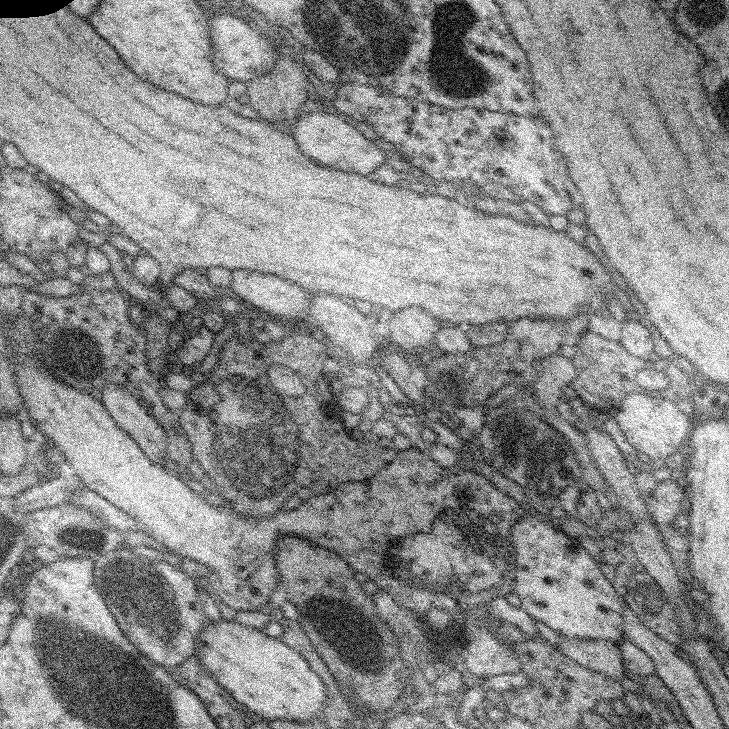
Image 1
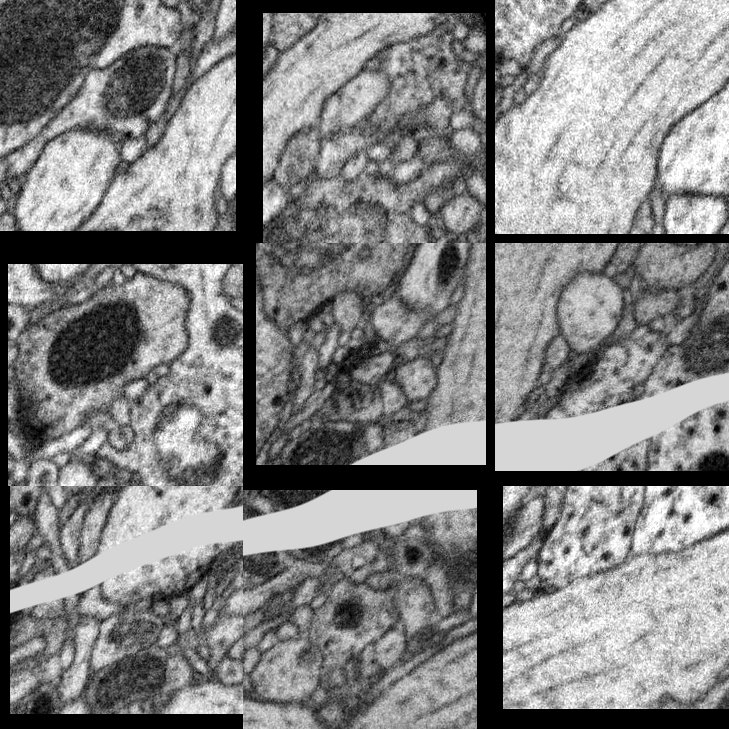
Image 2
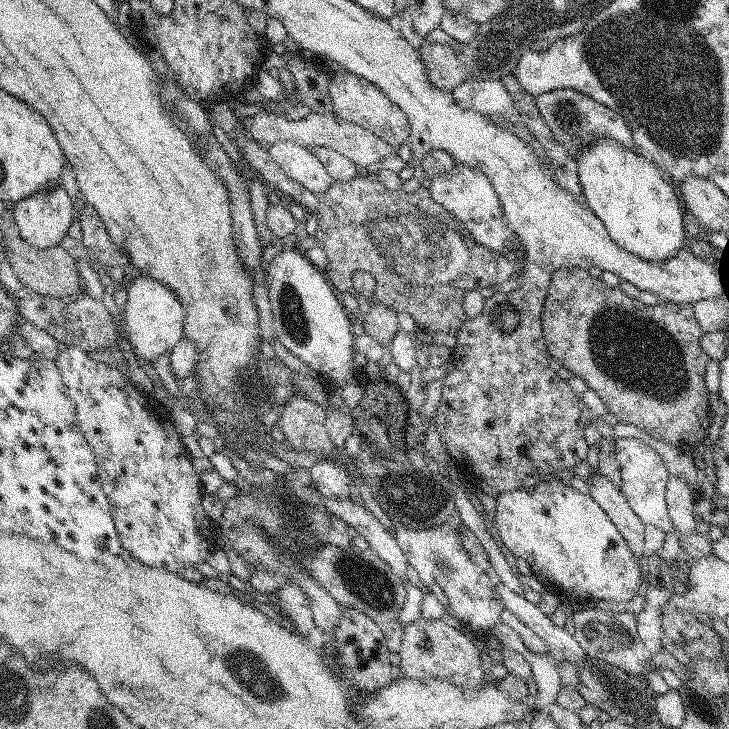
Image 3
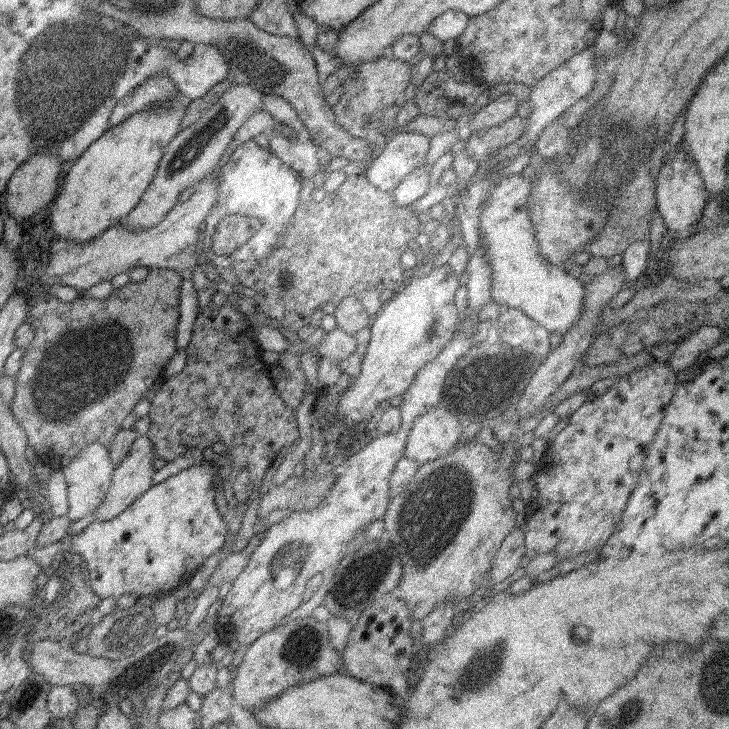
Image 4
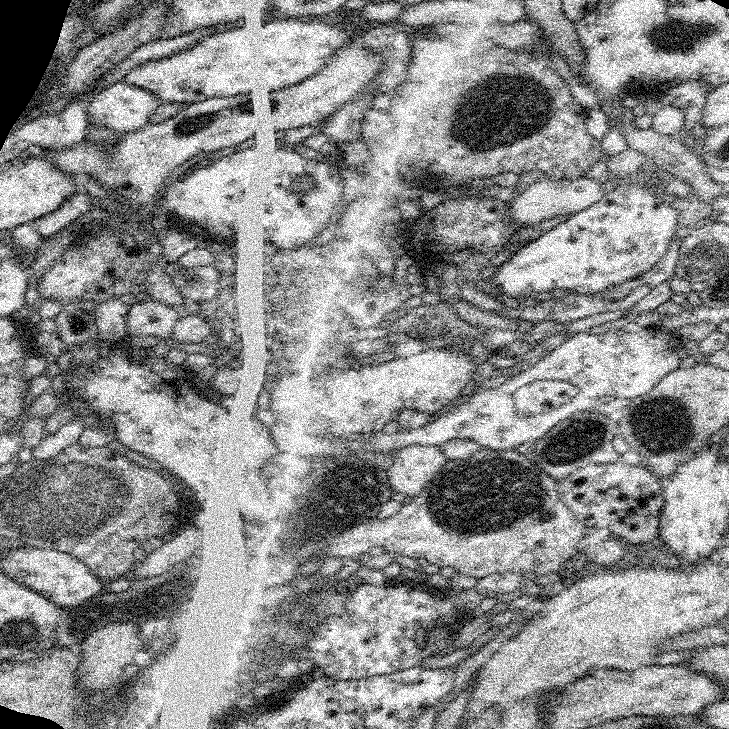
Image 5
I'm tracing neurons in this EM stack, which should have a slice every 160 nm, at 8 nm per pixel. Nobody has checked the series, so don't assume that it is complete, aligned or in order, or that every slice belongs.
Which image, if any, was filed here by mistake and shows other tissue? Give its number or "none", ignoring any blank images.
none

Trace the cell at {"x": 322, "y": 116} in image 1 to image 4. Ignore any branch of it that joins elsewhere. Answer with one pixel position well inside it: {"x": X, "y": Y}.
{"x": 521, "y": 278}

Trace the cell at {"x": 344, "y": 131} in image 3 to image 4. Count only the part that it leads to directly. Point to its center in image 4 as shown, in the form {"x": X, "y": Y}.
{"x": 503, "y": 107}

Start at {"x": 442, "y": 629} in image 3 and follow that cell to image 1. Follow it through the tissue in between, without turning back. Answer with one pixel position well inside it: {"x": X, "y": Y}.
{"x": 654, "y": 425}

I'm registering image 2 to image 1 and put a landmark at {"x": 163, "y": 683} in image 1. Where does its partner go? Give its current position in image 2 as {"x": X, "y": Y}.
{"x": 38, "y": 111}

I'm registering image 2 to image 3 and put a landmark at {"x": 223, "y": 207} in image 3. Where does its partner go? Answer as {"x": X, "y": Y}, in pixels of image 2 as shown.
{"x": 509, "y": 184}

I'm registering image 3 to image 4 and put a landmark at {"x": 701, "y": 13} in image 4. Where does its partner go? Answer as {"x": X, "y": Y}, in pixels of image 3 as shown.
{"x": 27, "y": 13}

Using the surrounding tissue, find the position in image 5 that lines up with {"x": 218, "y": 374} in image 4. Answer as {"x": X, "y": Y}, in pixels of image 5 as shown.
{"x": 441, "y": 241}

